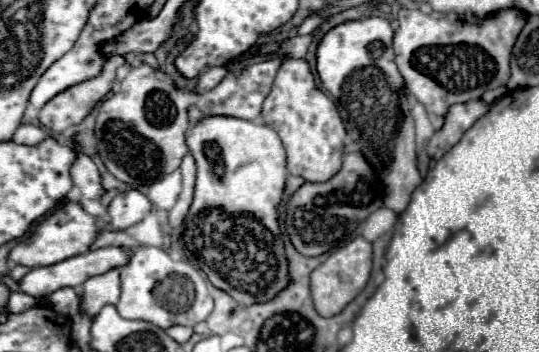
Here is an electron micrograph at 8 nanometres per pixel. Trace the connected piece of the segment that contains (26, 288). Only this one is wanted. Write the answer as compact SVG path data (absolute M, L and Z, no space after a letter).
M109 246L109 248L99 248L99 250L93 250L93 252L83 252L83 254L77 254L77 256L71 256L67 260L63 260L63 262L57 262L53 266L39 266L39 268L29 270L29 274L19 284L19 290L29 294L29 296L35 296L35 298L45 298L53 290L59 290L59 288L65 288L65 286L77 288L89 276L105 274L105 272L109 272L113 268L125 266L131 256L133 256L133 250L125 248L125 246Z

